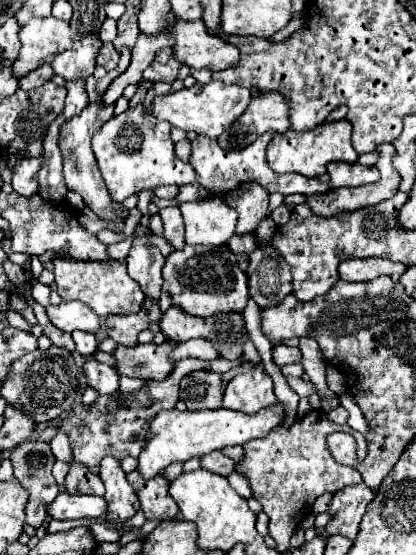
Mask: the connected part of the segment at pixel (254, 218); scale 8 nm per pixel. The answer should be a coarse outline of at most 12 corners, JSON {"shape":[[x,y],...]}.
{"shape":[[243,183],[229,201],[239,211],[235,233],[253,233],[267,217],[269,193]]}

